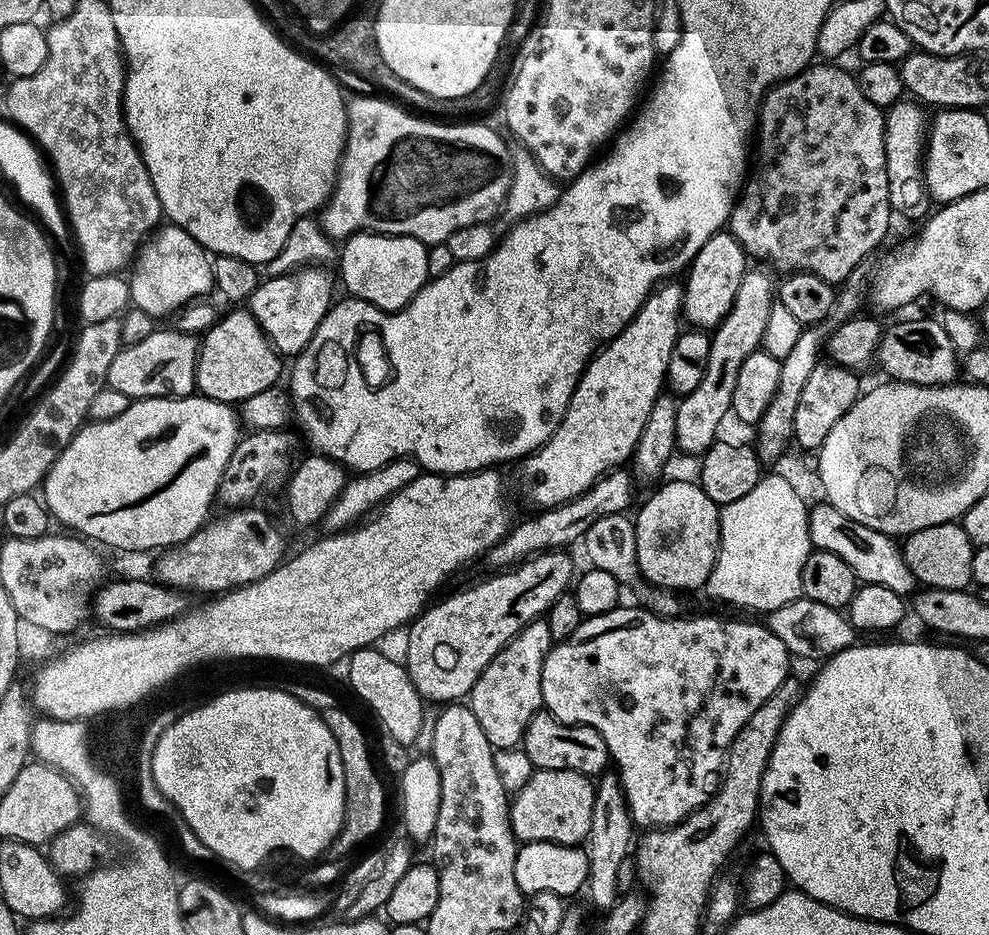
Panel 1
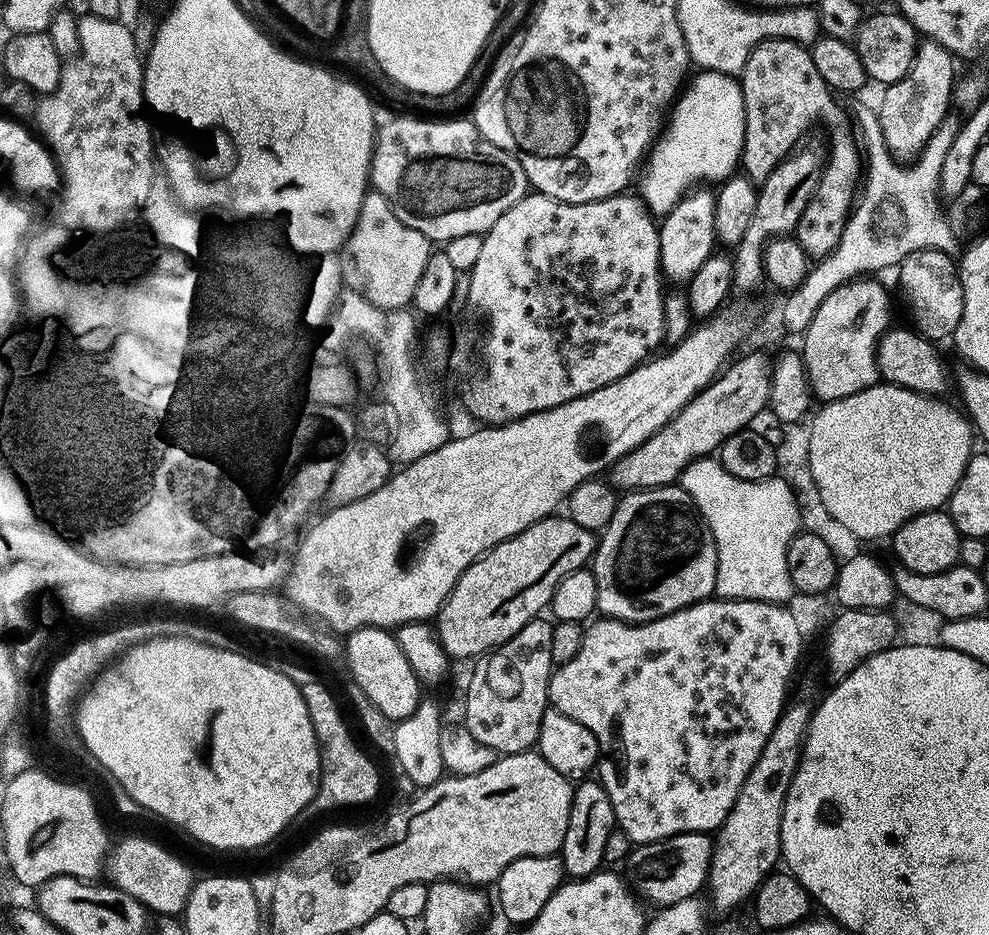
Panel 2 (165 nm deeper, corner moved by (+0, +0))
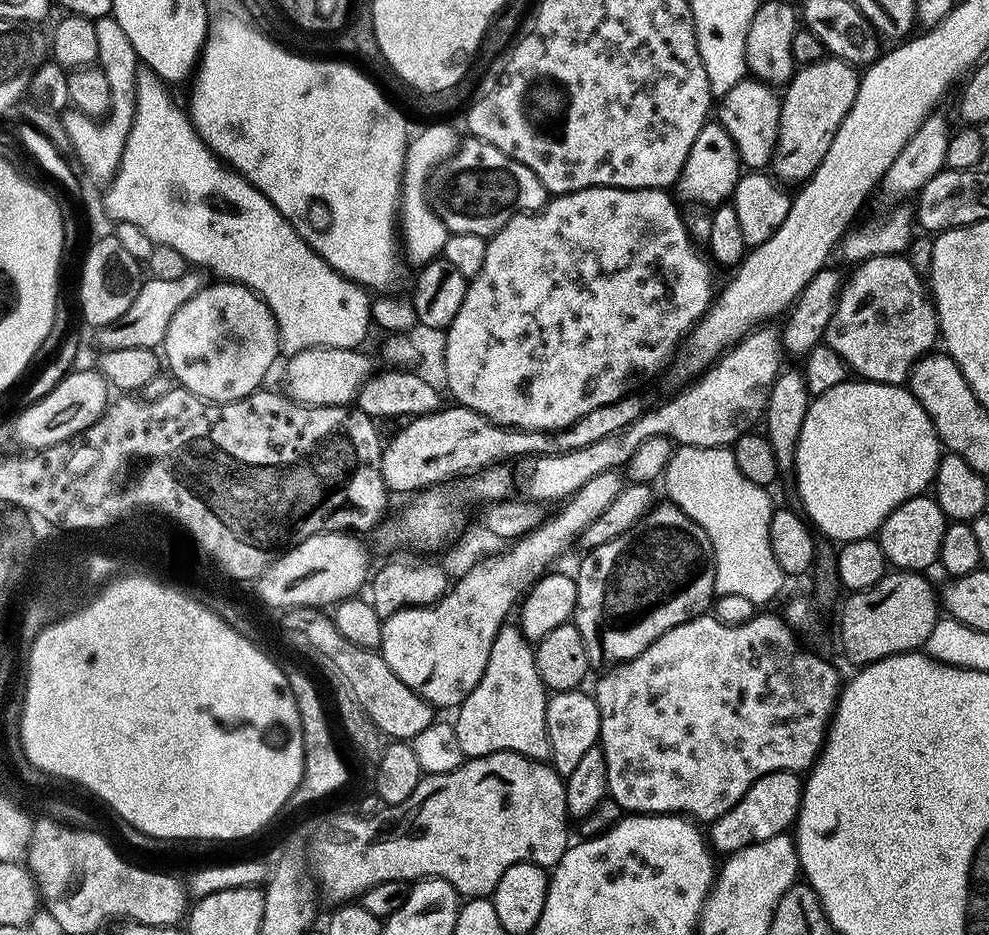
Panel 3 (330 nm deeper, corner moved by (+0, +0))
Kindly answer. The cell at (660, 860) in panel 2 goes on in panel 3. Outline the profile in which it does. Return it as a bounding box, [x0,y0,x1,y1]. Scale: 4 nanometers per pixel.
[706,772,804,854]

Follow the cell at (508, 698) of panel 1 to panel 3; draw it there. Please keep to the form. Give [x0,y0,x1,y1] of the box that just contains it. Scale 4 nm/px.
[454,623,552,761]

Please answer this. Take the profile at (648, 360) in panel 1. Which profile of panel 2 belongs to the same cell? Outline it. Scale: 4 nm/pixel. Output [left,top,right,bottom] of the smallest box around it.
[660,190,717,281]

